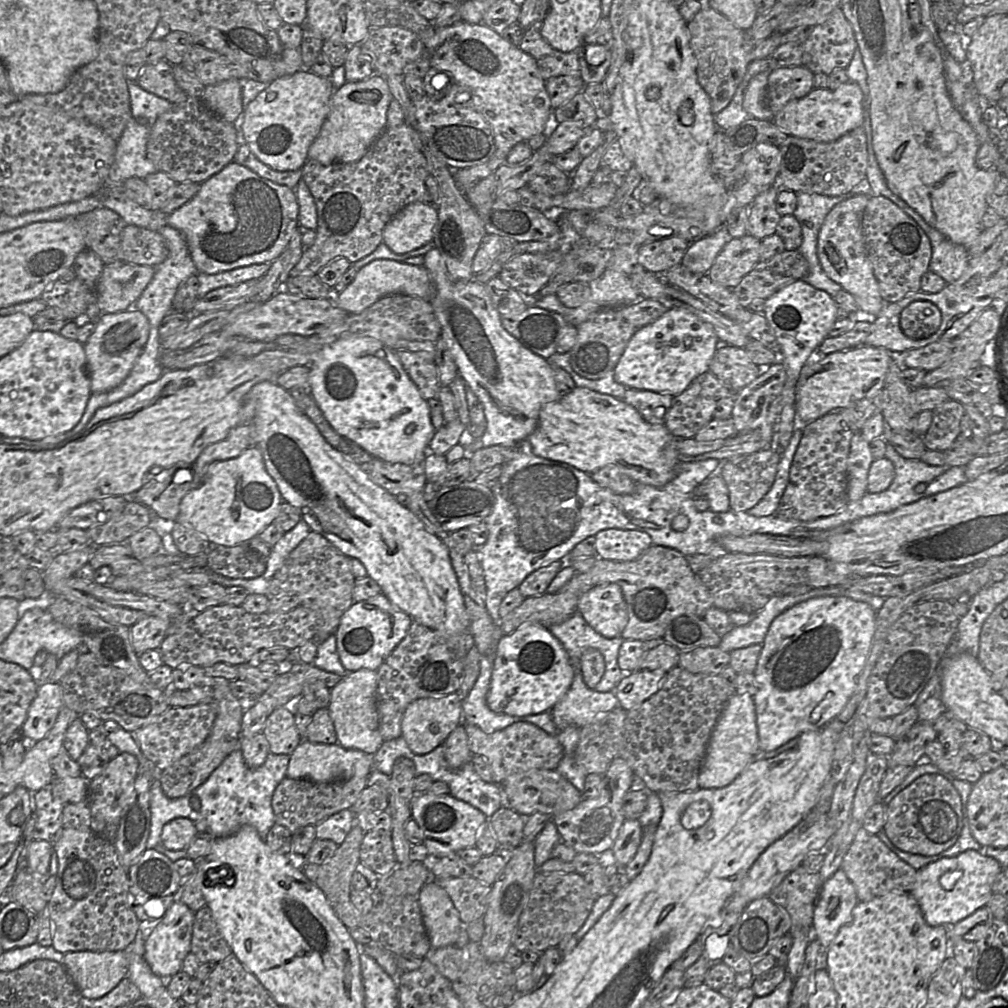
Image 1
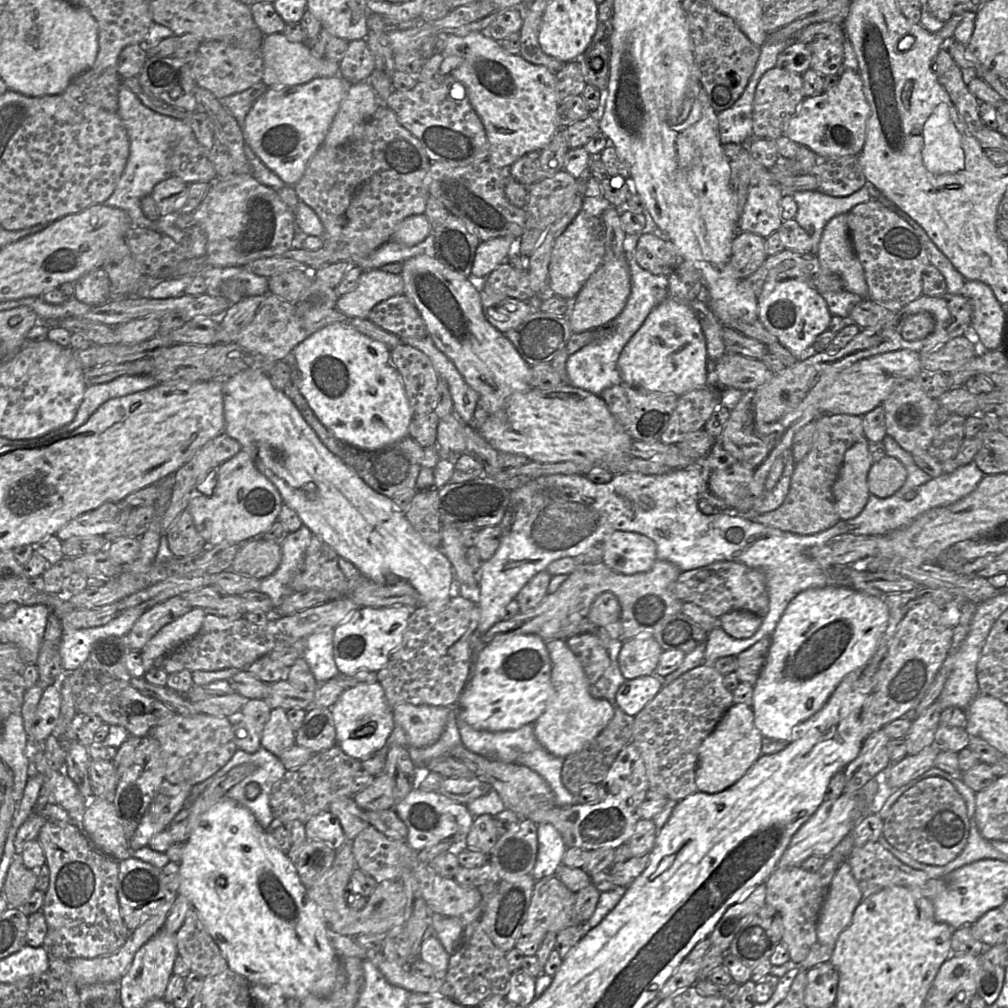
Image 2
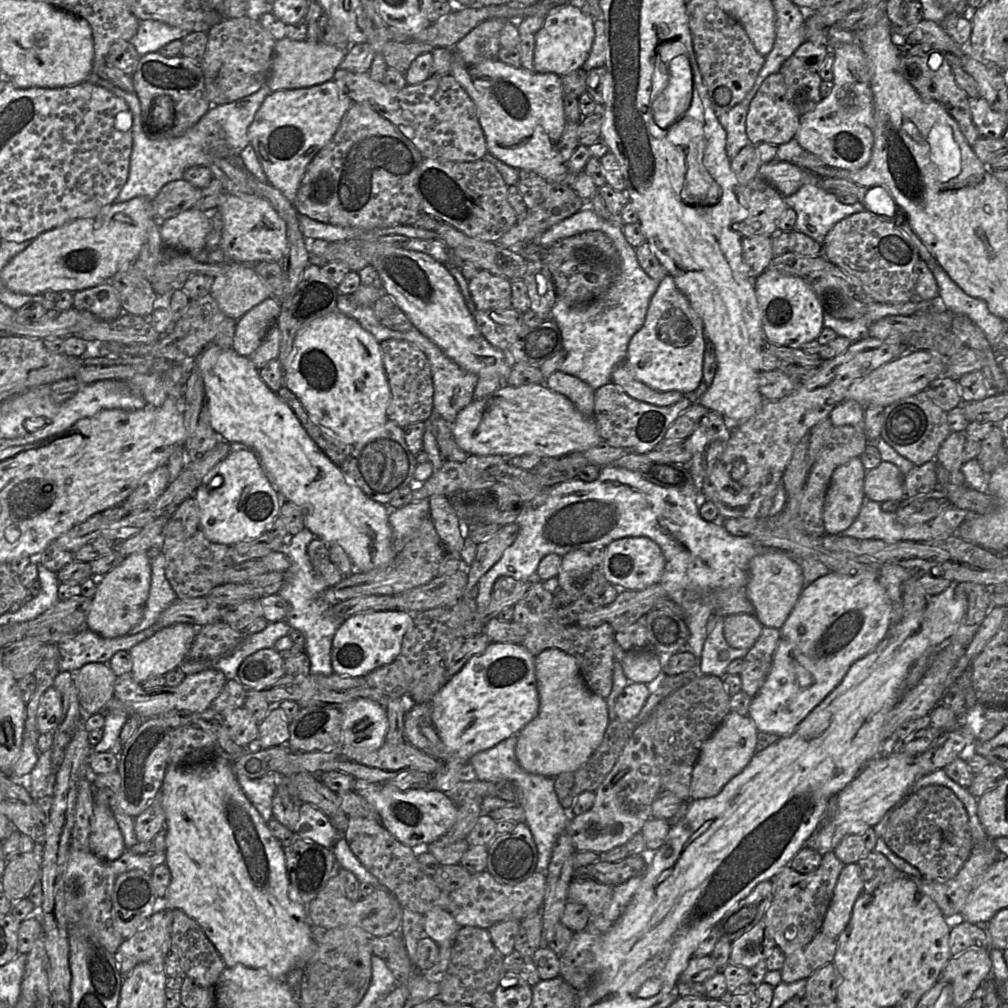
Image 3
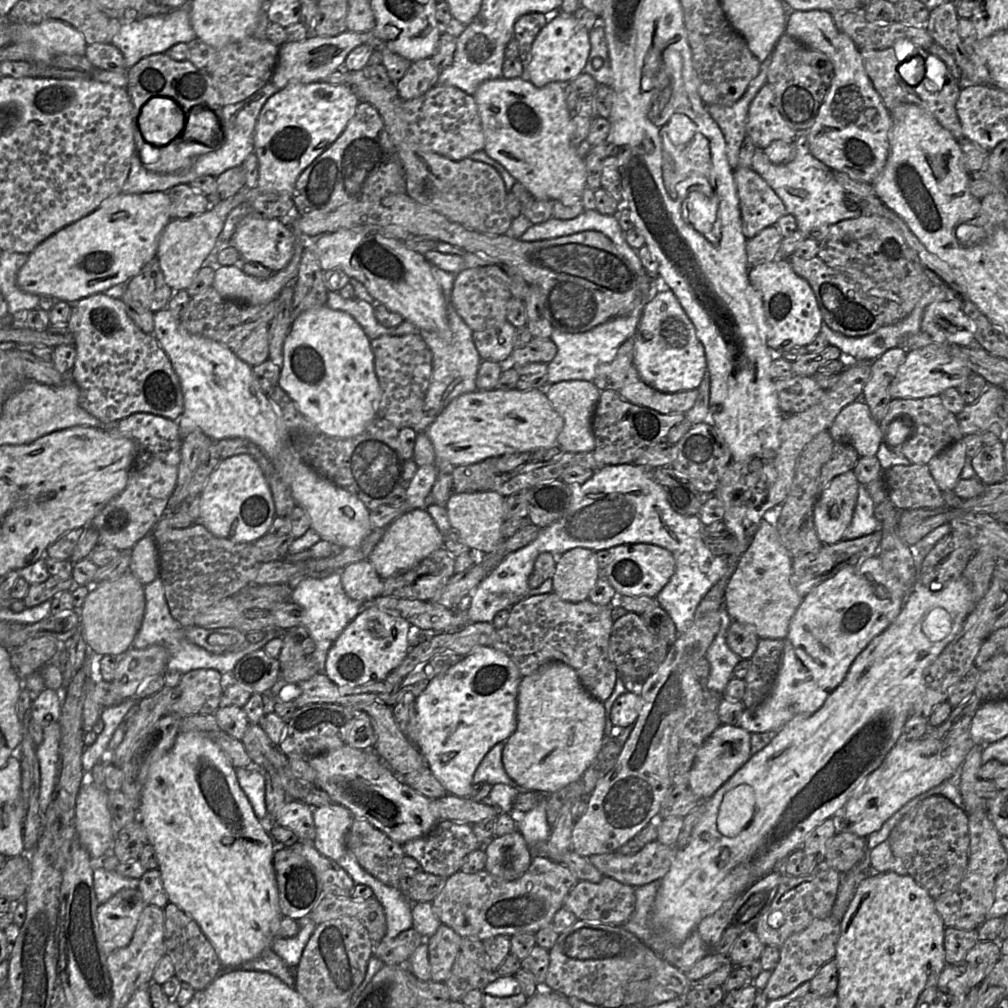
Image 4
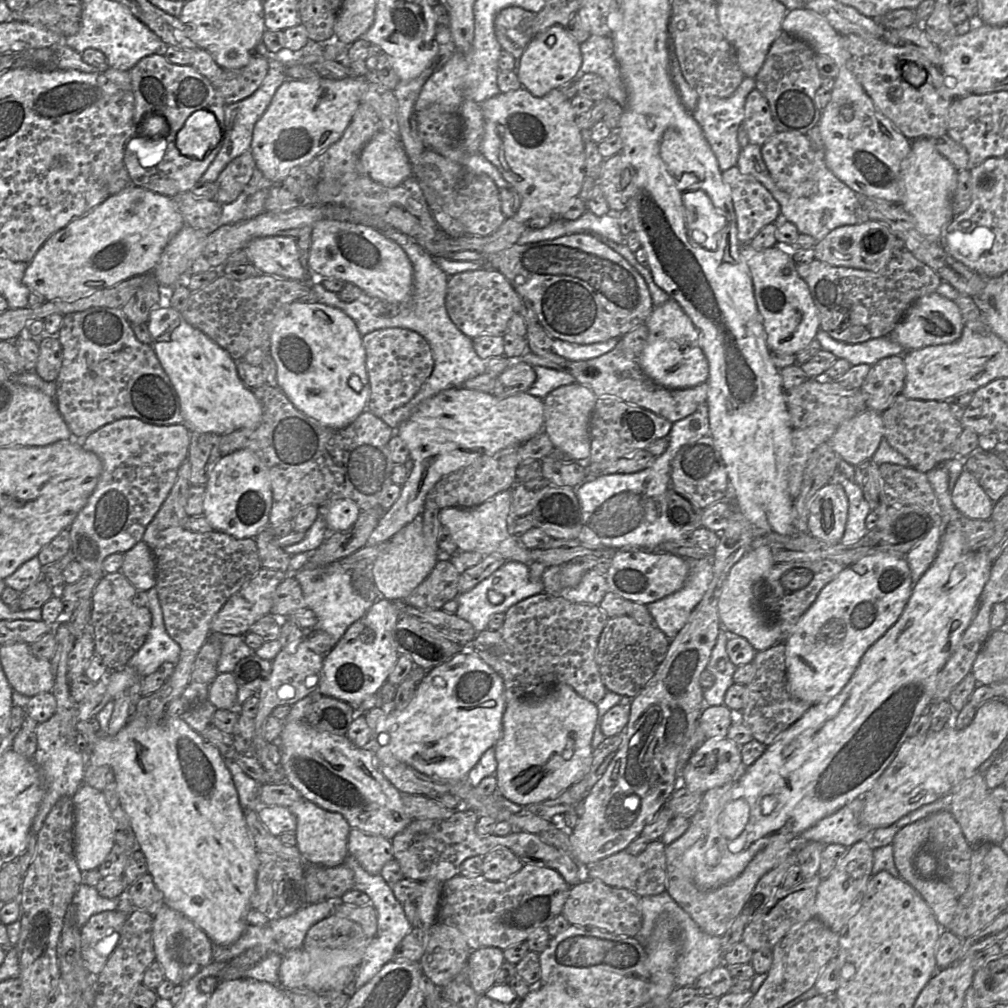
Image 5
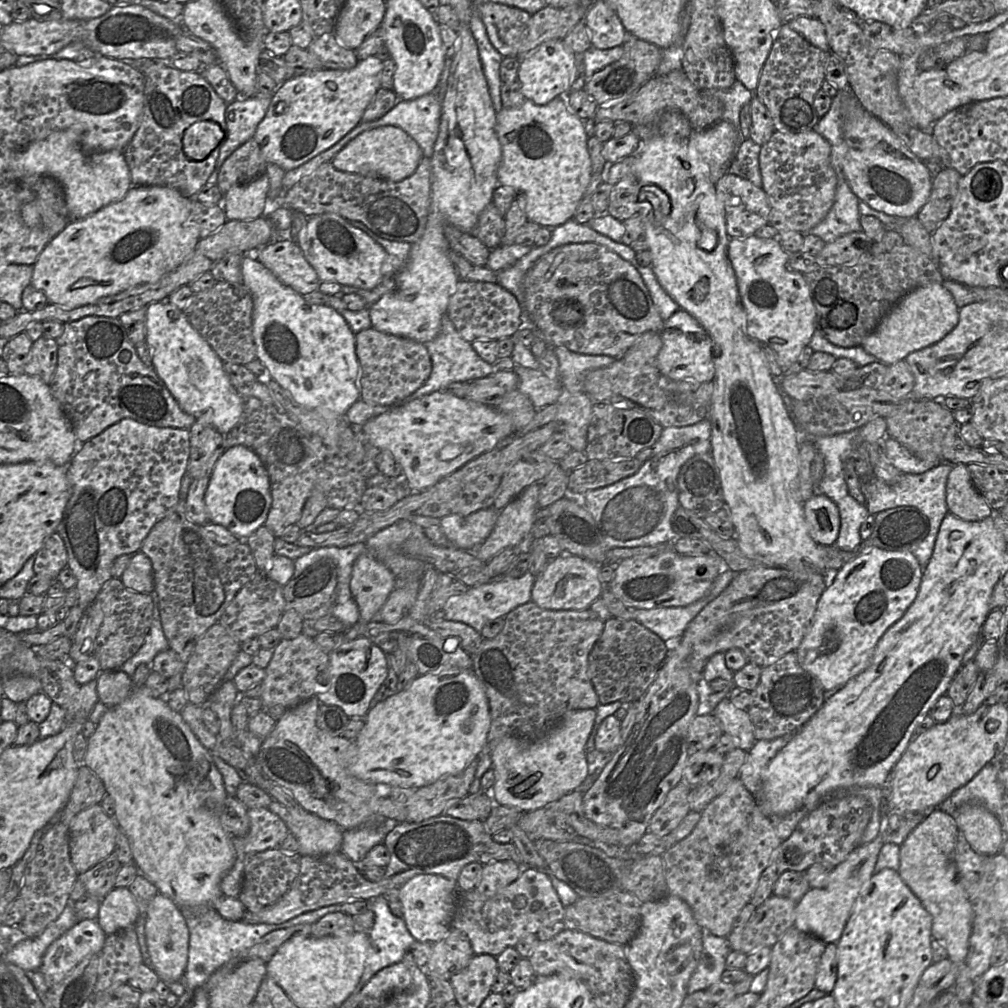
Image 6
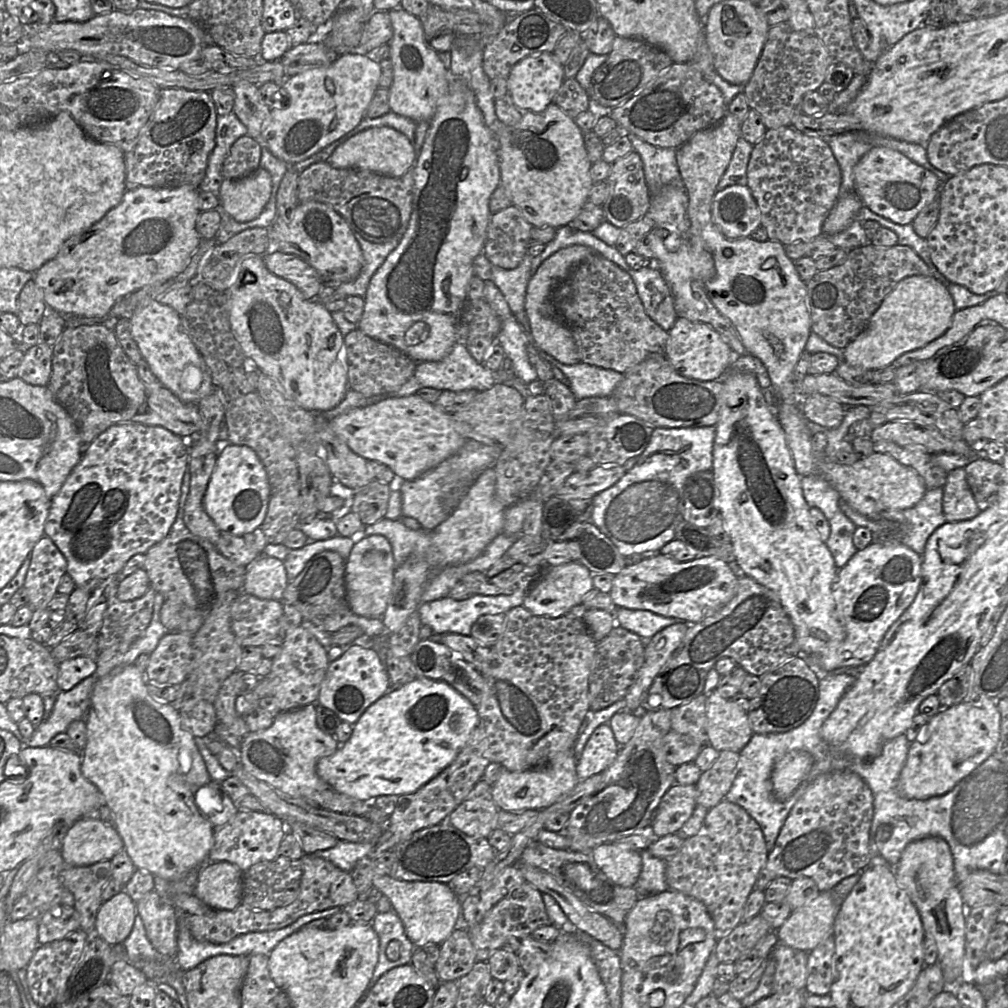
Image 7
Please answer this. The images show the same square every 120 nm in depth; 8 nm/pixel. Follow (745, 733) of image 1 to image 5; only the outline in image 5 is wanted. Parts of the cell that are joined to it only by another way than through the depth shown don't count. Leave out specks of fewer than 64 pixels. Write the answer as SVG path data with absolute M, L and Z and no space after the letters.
M727 737L707 738L692 754L681 774L681 784L704 794L736 781L743 771L741 747Z

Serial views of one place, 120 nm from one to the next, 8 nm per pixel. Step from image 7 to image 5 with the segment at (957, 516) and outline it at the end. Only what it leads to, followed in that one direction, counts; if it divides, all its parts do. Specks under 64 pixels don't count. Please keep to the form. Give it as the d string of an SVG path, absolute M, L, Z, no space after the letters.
M967 469L957 479L951 497L954 506L963 515L978 520L991 518L994 502Z

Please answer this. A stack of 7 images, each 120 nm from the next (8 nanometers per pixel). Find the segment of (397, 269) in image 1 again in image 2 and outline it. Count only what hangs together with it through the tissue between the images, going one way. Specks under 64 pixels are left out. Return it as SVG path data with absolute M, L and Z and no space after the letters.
M381 269L365 270L357 286L339 296L336 309L347 316L365 319L378 303L402 293L403 280L400 274Z

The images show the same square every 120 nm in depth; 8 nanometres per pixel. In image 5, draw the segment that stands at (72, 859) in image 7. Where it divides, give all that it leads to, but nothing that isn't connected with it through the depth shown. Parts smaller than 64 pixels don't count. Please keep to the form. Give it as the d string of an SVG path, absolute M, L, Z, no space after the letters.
M82 784L72 797L74 805L74 852L82 872L98 869L115 843L115 822L103 791Z

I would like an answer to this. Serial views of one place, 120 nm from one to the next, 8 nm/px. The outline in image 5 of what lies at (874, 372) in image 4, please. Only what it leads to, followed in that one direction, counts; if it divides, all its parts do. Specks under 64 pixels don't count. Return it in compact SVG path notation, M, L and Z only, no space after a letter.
M894 355L881 359L871 366L862 386L866 406L880 414L885 412L902 394L906 369L904 355Z

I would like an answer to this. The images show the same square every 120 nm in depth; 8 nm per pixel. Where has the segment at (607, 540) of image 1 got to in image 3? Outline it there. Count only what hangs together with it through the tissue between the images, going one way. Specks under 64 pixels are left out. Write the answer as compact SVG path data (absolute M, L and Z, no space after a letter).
M624 537L614 540L606 546L606 554L600 570L608 583L621 590L642 590L660 583L665 563L662 550L651 539L647 537Z

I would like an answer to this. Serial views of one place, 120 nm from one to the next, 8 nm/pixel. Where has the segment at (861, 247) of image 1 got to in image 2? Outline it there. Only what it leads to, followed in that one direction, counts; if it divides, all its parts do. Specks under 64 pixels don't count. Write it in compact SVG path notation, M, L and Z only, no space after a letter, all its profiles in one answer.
M847 213L834 216L825 225L816 255L824 268L841 277L845 290L868 298L864 270L849 235Z

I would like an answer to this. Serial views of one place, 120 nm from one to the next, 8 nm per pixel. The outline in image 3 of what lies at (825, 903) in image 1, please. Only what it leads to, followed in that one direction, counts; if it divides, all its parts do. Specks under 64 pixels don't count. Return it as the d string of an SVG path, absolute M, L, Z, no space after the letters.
M857 863L844 865L837 879L820 931L837 939L846 928L854 903L862 892L863 879L860 866Z

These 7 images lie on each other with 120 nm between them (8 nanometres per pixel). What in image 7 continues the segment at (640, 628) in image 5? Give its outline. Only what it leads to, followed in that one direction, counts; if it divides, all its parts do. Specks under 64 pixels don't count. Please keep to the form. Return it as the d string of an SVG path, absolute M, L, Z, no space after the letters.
M615 625L609 634L598 642L589 676L589 703L591 711L598 711L624 699L634 683L645 660L646 642L638 634Z

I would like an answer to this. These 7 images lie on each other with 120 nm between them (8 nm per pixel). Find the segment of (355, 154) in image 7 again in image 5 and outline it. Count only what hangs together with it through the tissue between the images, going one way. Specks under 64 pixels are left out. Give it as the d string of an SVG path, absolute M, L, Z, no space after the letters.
M383 130L362 150L360 165L361 173L386 187L399 186L413 174L399 138Z

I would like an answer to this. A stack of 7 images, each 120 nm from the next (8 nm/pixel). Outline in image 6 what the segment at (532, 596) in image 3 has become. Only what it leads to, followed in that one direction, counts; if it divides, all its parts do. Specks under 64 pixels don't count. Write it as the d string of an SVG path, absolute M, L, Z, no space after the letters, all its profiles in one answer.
M529 601L510 611L504 617L504 626L500 633L493 639L484 639L478 651L471 656L473 663L473 672L483 685L489 704L490 727L487 735L487 751L491 756L491 749L495 744L506 736L514 736L522 740L536 741L545 736L554 726L556 726L562 717L571 710L594 709L598 706L599 700L595 689L588 676L588 655L595 642L603 632L605 621L602 621L593 611L586 610L546 610L537 606L533 601Z

